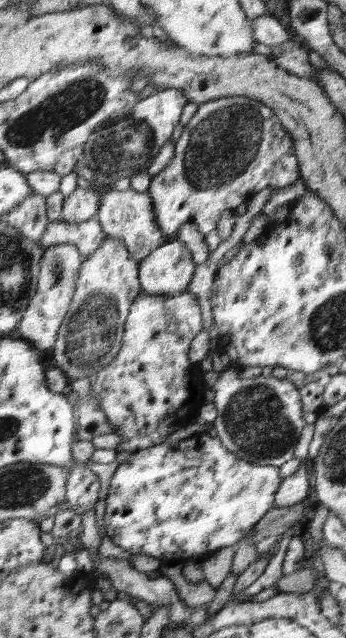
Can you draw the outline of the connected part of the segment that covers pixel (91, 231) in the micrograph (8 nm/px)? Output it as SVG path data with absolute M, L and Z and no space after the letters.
M97 216L83 222L67 222L64 218L49 221L42 234L40 246L47 248L57 243L74 243L82 256L93 254L106 239Z

